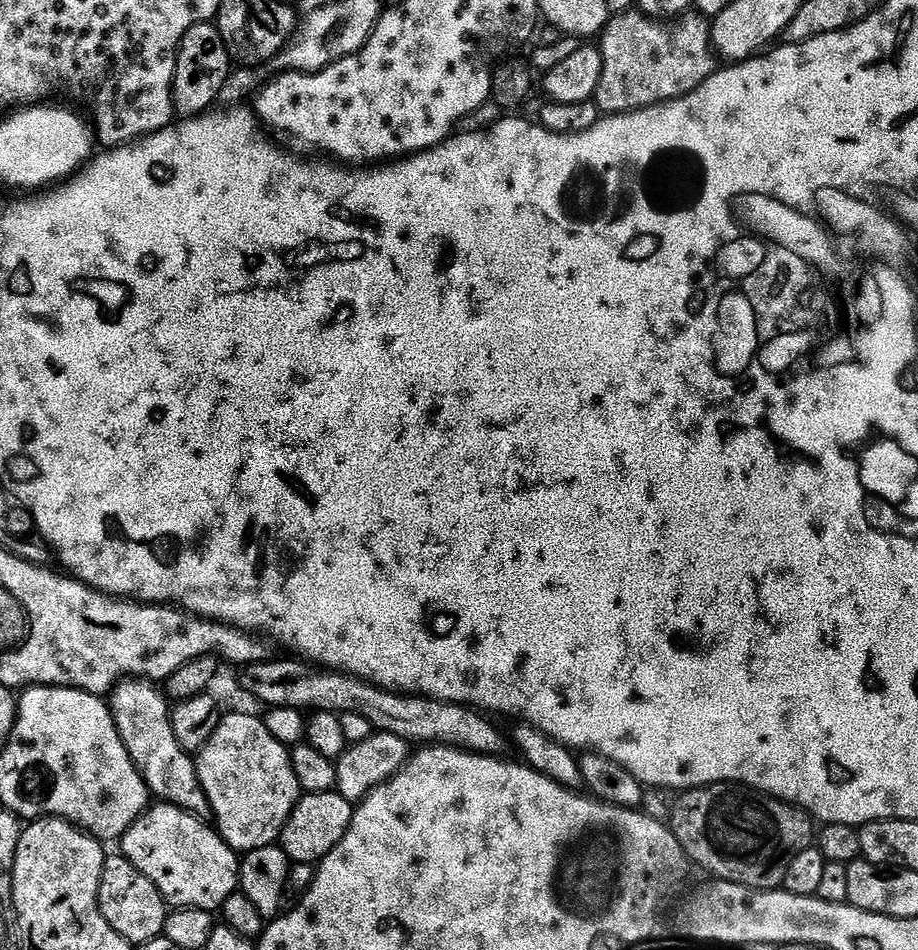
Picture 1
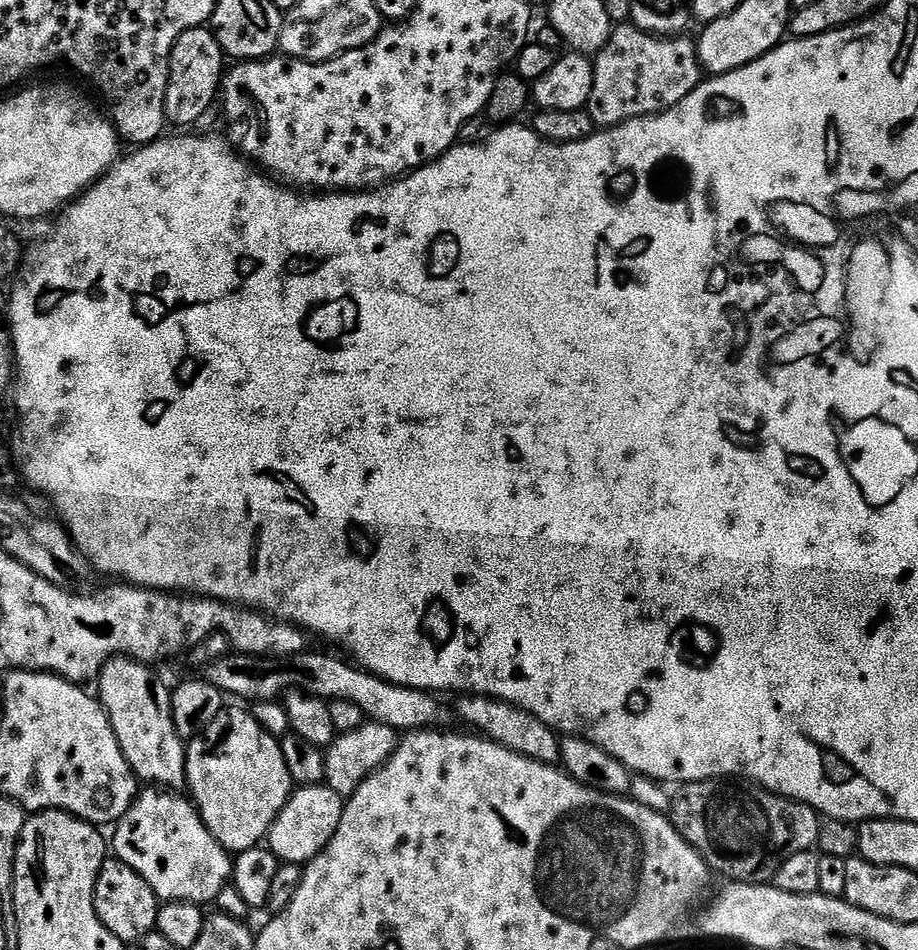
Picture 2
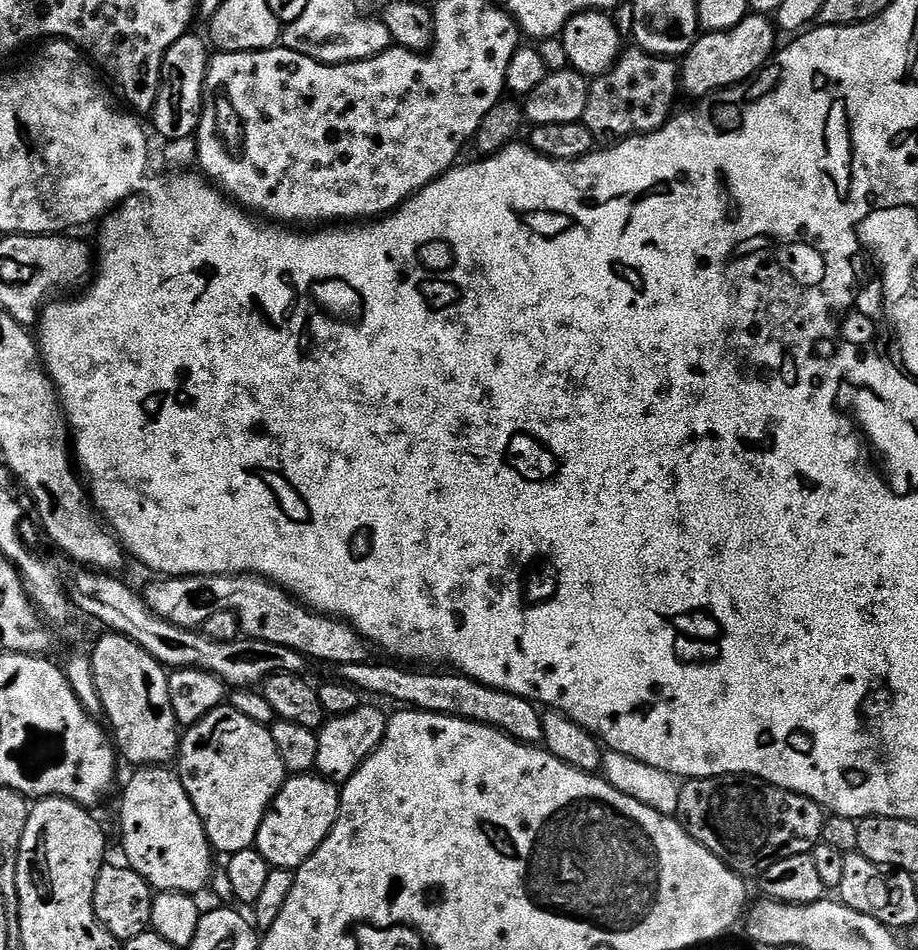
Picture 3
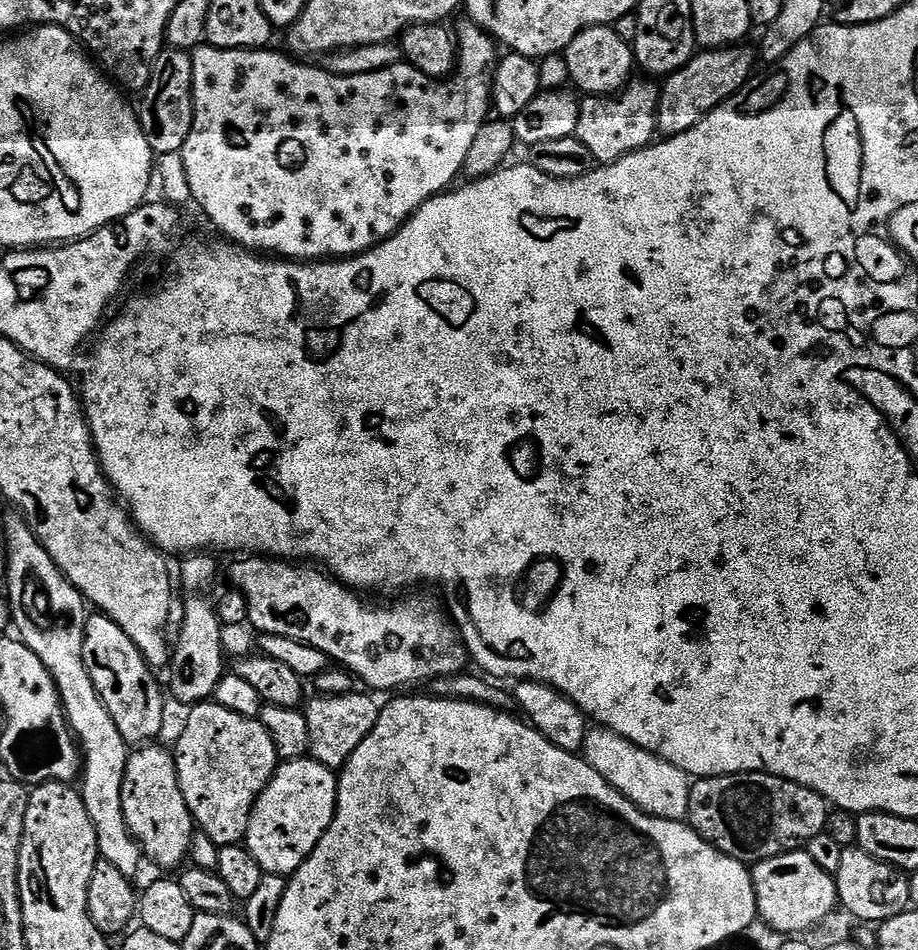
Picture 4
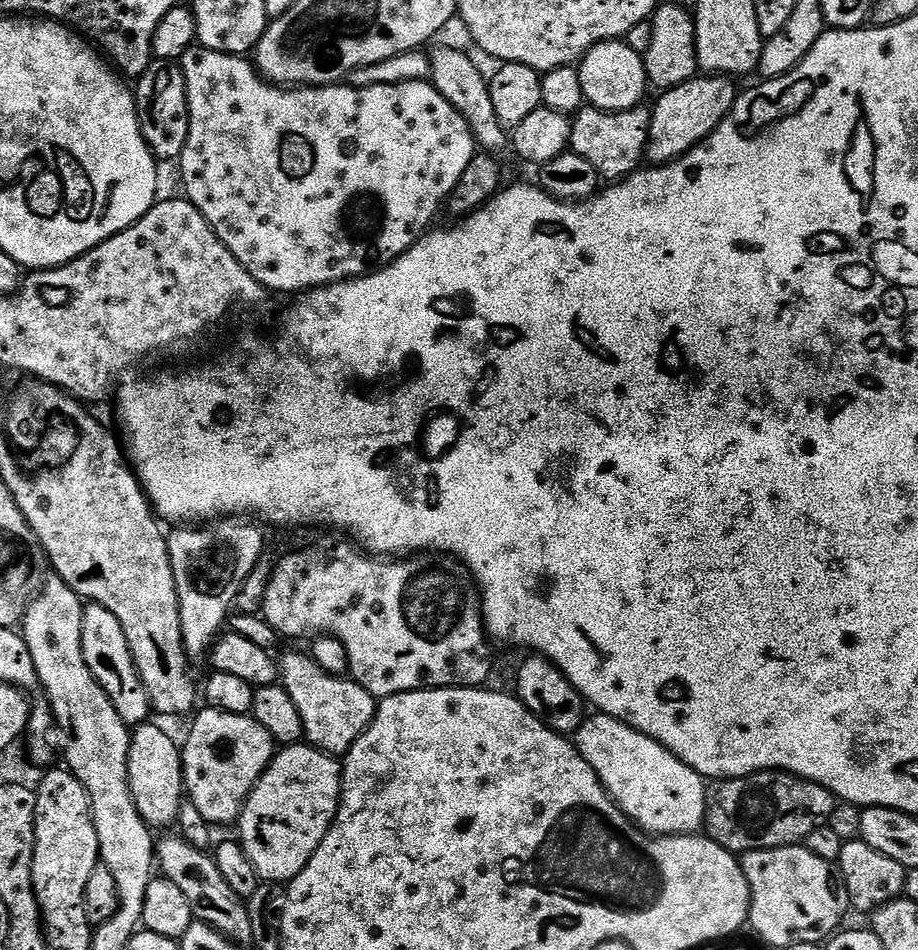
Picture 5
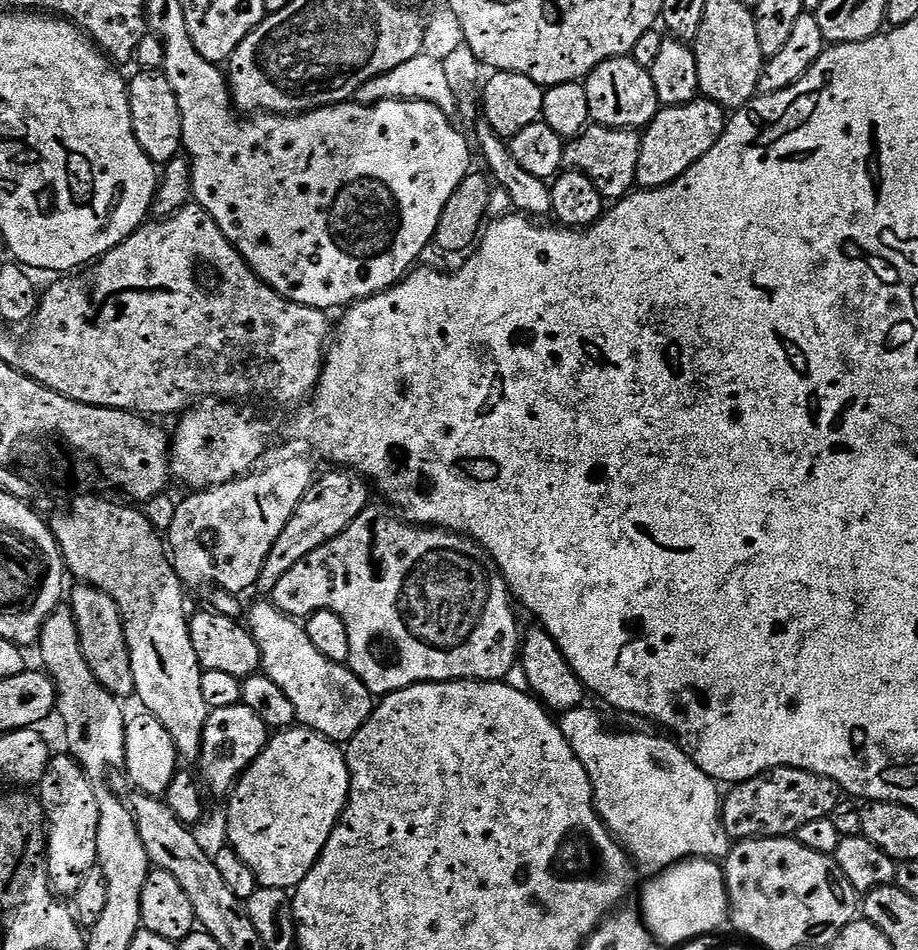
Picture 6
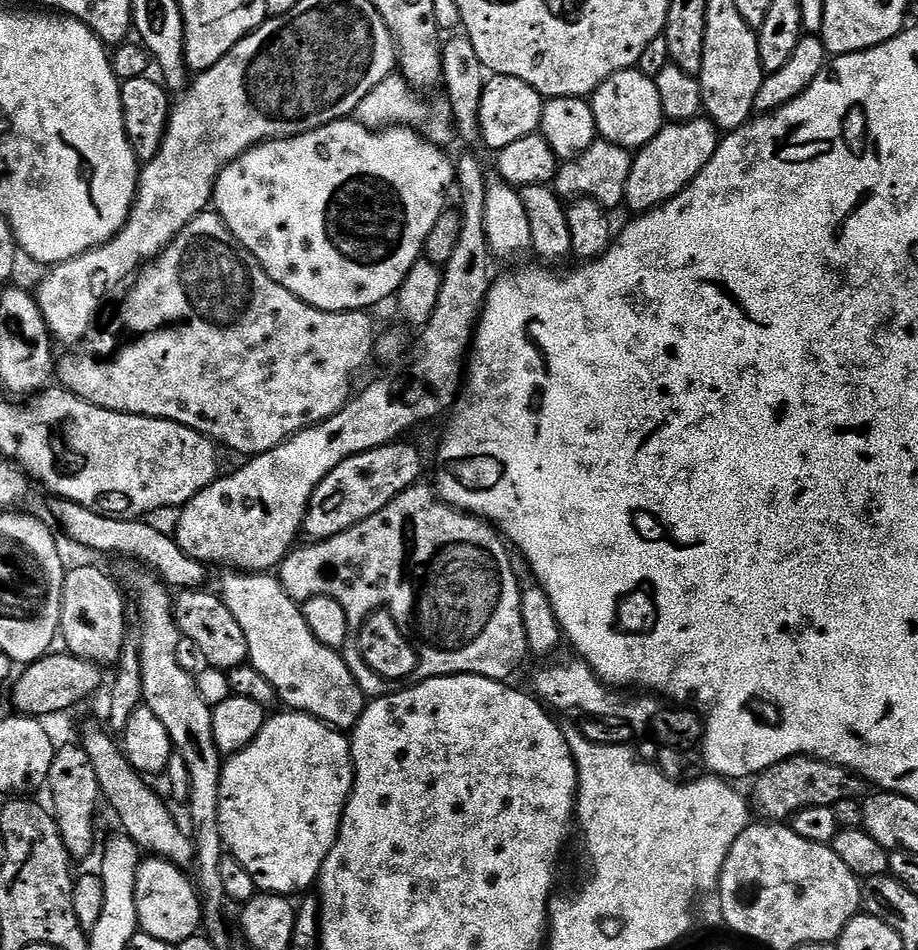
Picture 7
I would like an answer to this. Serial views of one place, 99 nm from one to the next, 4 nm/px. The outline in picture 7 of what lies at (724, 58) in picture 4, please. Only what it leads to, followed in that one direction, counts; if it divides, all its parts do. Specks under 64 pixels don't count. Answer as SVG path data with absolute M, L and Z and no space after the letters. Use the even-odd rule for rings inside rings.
M707 118L665 123L655 138L635 153L630 182L626 182L624 204L632 207L631 211L636 214L665 204L704 169L706 162L716 152L717 143L718 129Z

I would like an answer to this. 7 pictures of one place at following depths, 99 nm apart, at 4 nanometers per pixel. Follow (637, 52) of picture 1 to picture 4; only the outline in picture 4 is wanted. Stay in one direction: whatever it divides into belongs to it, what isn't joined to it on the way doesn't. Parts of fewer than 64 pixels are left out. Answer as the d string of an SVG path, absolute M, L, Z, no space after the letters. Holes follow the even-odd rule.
M633 78L623 92L611 96L585 95L580 100L580 113L575 137L590 150L597 165L613 164L626 154L647 148L657 139L656 119L660 109L661 85L655 79Z

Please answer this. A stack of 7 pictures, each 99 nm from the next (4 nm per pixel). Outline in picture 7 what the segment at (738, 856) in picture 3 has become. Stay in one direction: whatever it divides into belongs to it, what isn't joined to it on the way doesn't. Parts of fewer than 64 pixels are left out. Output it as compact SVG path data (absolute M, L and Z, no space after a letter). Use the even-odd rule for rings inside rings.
M791 756L755 777L756 784L750 791L750 808L764 822L791 821L798 810L810 806L834 807L843 800L860 800L869 791L868 781L848 768L831 764L817 756Z

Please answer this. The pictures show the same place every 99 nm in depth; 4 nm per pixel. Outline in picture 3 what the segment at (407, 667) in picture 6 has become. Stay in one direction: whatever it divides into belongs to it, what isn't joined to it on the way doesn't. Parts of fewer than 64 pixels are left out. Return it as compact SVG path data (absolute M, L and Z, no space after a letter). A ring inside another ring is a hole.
M170 576L153 580L156 581L143 590L143 600L154 615L179 628L200 630L215 612L235 612L240 631L249 640L293 648L309 661L321 660L329 666L369 659L369 645L348 623L334 616L313 614L279 584L271 584L261 576Z

